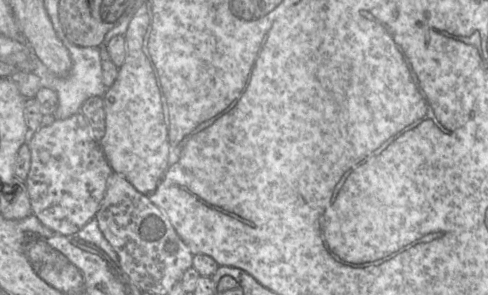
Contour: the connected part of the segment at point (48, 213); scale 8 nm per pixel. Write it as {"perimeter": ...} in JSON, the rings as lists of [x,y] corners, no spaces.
{"perimeter":[[[78,112],[66,119],[55,119],[31,132],[27,140],[31,152],[31,166],[25,180],[32,214],[47,228],[65,236],[76,236],[83,226],[95,217],[103,200],[107,180],[113,169],[101,142],[89,130],[86,118]]]}

